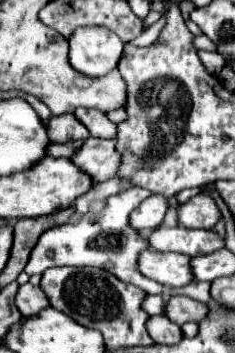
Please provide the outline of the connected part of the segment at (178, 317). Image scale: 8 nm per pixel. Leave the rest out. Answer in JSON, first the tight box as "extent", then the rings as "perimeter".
{"extent":[165,295,209,325],"perimeter":[[[179,295],[179,297],[169,297],[165,315],[177,325],[183,325],[187,321],[201,323],[209,315],[209,307],[205,303],[193,301],[191,297],[181,297]]]}

